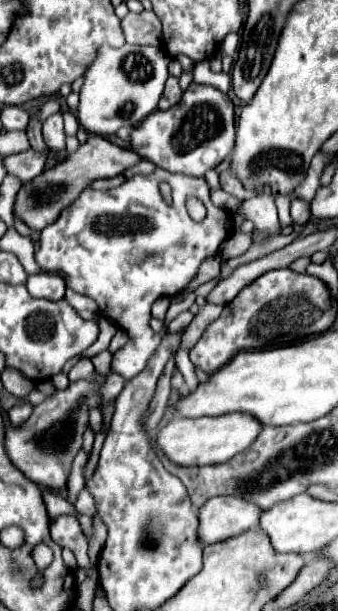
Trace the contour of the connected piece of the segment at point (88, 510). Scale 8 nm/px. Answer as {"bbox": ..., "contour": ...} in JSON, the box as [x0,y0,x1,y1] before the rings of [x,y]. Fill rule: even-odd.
{"bbox":[75,488,96,517],"contour":[[[84,488],[78,496],[78,502],[75,503],[75,509],[78,514],[93,517],[96,514],[96,502],[94,498],[88,494],[88,490]]]}

